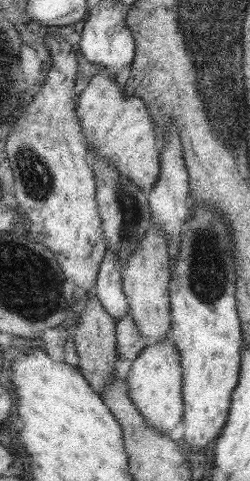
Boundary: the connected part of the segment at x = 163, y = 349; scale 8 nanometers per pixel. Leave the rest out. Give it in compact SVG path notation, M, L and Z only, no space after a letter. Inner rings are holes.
M171 342L147 344L130 362L125 378L126 393L149 428L169 433L182 417L180 359Z

